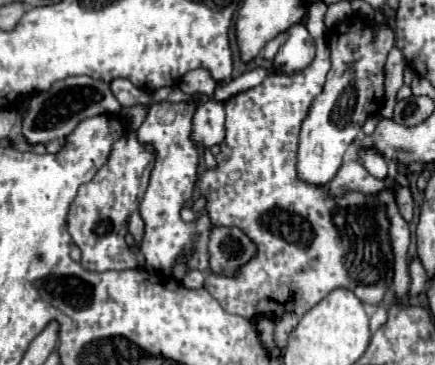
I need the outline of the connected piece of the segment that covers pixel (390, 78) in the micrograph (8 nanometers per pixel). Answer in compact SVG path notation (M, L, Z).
M393 47L387 65L385 65L385 99L381 107L381 117L391 119L393 117L393 107L395 107L395 95L399 87L403 85L403 67L405 67L405 57L399 51L399 47Z

